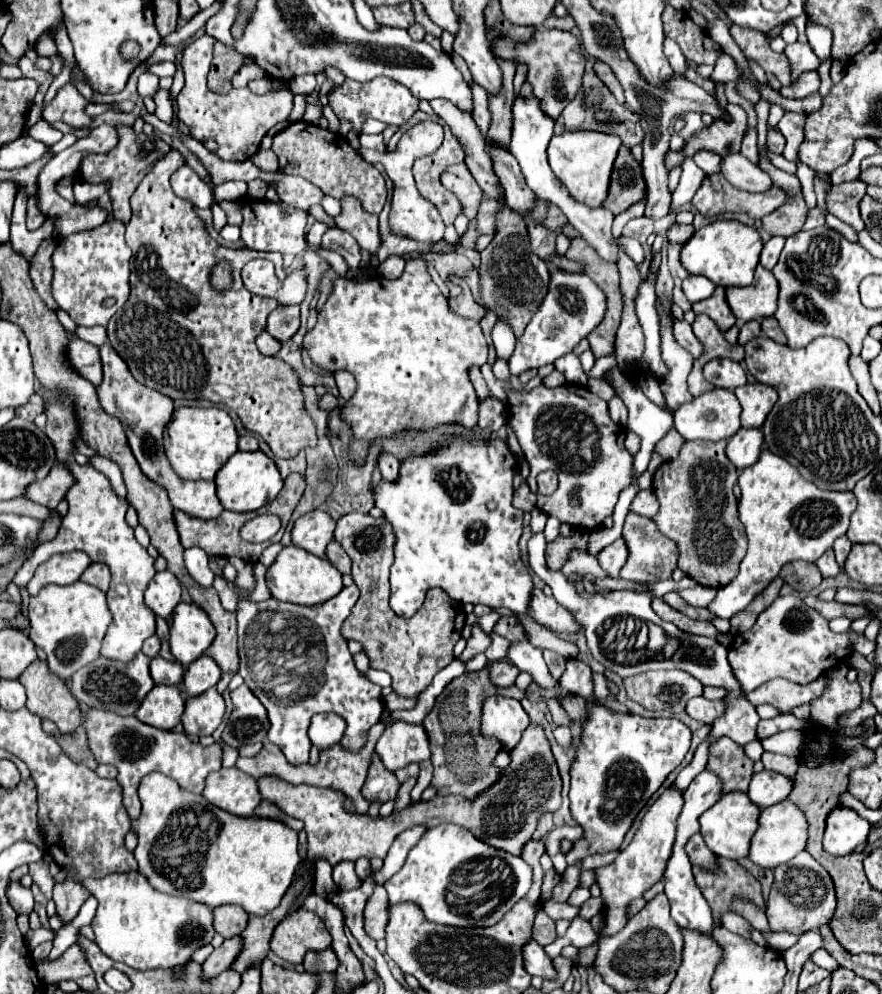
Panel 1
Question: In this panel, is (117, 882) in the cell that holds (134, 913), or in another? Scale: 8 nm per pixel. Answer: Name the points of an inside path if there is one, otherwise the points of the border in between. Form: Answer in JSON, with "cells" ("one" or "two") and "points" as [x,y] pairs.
{"cells":"one","points":[[132,908]]}

